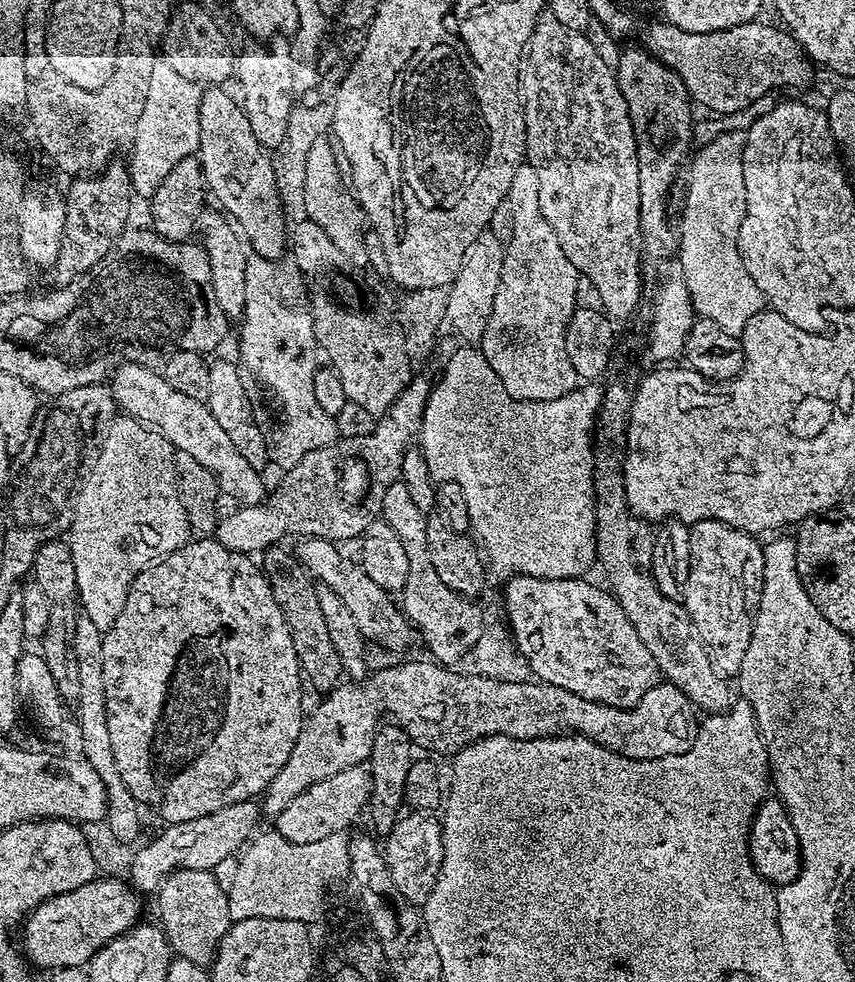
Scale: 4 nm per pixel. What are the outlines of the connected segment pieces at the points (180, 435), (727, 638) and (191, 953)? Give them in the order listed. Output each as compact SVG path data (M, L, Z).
M123 361L110 378L112 395L117 407L127 415L135 417L156 428L177 451L190 454L199 465L216 476L223 495L234 494L239 503L259 504L267 495L268 488L259 474L257 465L239 453L230 434L219 425L205 401L187 397L168 382L157 369L139 361Z
M727 520L695 521L692 539L692 565L688 571L688 581L682 586L683 603L692 615L697 629L705 637L720 636L724 644L747 646L756 625L756 613L760 610L760 599L764 593L765 545L759 544L756 541L759 539L751 531Z
M178 868L165 878L158 889L160 896L160 920L159 927L164 929L164 937L177 957L182 956L200 965L211 965L216 958L216 951L222 942L222 938L228 933L229 926L234 923L230 918L230 906L228 905L228 893L216 880L215 871L188 870Z

